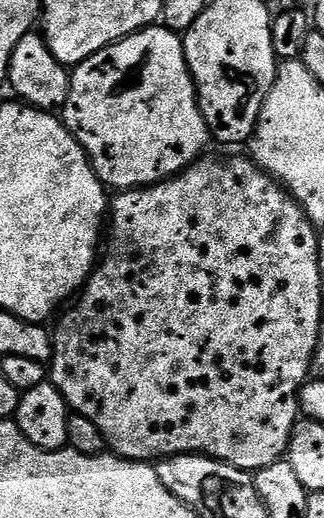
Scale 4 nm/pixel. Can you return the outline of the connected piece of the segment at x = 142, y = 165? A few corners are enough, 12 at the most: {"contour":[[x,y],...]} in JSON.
{"contour":[[180,33],[74,65],[62,122],[108,189],[206,153]]}

